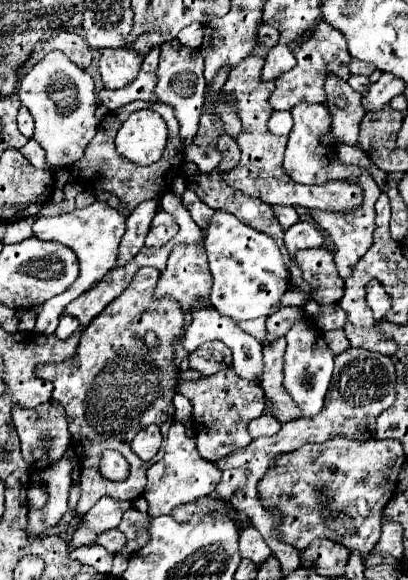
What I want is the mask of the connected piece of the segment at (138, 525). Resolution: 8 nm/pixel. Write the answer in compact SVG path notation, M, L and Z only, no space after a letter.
M134 507L128 509L118 525L118 529L126 535L128 543L126 543L126 549L122 551L124 555L132 555L136 553L142 545L146 545L150 533L148 533L148 527L150 527L150 521L152 517L148 517L148 513L140 513L136 511Z

